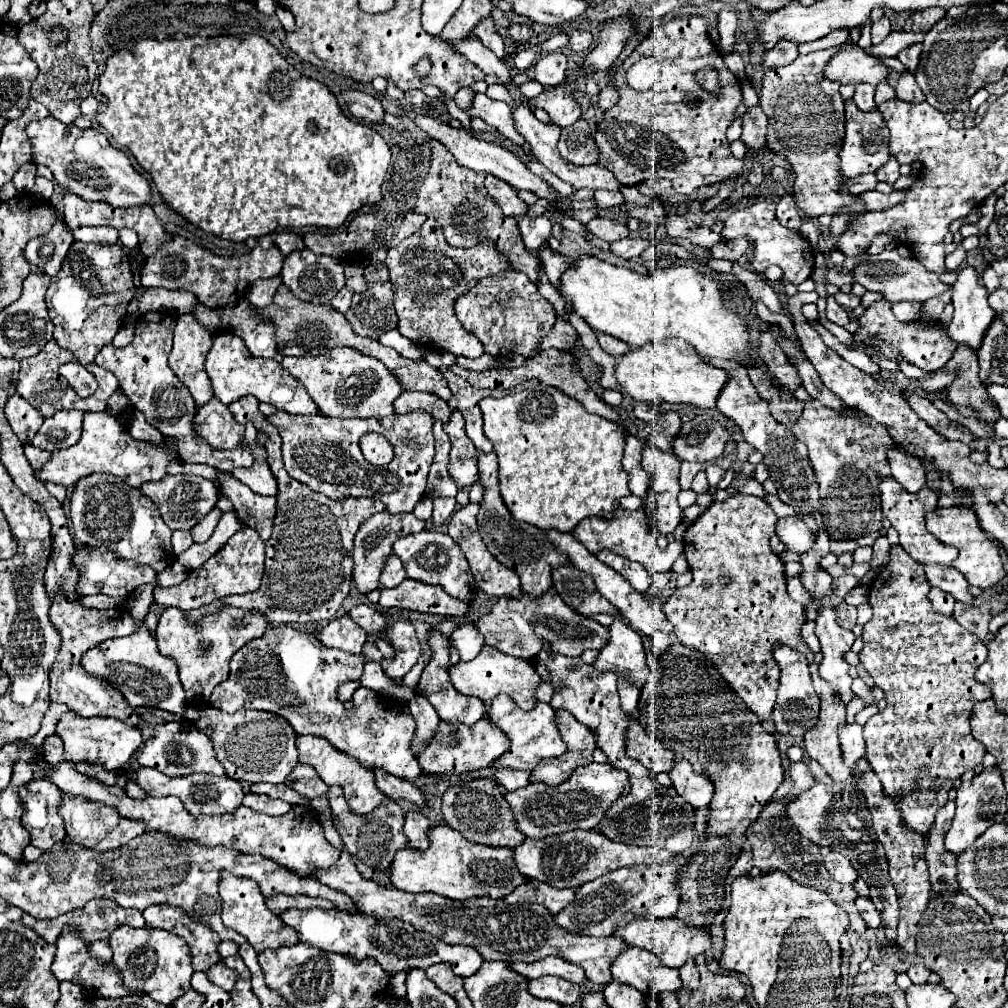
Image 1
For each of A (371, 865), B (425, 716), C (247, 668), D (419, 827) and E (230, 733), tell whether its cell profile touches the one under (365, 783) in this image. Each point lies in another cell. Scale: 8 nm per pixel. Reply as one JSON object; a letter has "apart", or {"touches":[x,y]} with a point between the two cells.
{"A":{"touches":[367,812]},"B":"apart","C":{"touches":[338,749]},"D":"apart","E":{"touches":[296,749]}}

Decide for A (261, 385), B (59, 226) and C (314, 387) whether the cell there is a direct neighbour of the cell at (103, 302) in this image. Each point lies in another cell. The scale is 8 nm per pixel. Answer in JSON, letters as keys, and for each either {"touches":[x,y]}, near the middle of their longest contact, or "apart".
{"A":"apart","B":{"touches":[63,258]},"C":"apart"}

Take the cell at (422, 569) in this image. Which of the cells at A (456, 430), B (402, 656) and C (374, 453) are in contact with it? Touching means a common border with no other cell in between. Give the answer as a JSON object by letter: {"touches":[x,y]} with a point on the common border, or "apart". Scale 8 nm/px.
{"A":"apart","B":"apart","C":"apart"}

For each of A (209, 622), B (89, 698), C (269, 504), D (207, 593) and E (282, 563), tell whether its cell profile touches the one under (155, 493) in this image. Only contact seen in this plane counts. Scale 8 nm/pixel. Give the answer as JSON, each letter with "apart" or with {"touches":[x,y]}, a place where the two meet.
{"A":"apart","B":"apart","C":{"touches":[217,487]},"D":"apart","E":"apart"}

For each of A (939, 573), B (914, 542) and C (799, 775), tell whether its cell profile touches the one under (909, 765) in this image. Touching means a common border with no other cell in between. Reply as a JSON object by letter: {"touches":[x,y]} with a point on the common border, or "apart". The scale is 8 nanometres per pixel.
{"A":{"touches":[926,577]},"B":{"touches":[910,556]},"C":"apart"}

